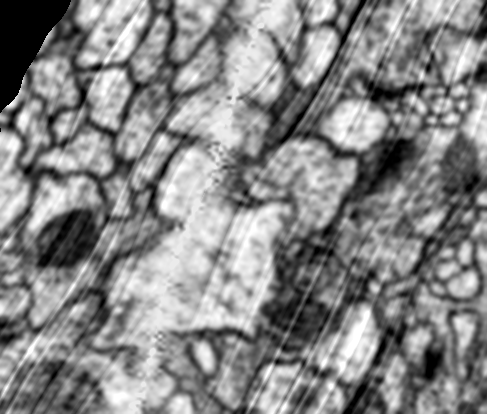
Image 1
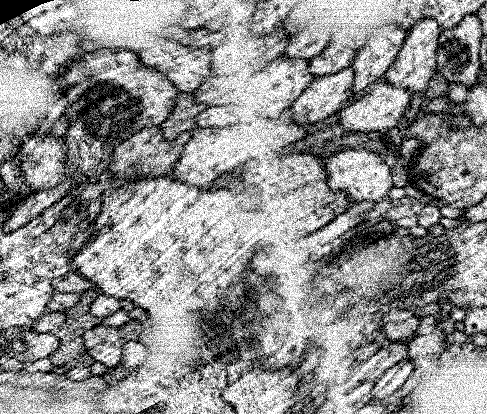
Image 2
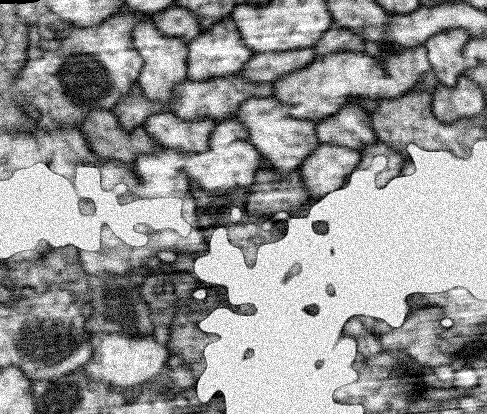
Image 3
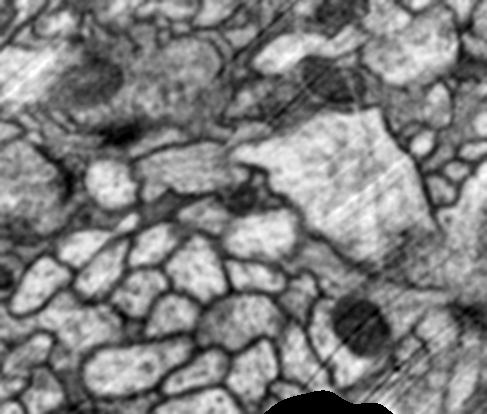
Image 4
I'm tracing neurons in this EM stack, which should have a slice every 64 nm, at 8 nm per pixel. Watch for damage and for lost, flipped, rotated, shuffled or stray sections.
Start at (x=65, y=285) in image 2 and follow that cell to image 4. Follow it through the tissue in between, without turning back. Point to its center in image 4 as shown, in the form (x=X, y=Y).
(x=439, y=190)

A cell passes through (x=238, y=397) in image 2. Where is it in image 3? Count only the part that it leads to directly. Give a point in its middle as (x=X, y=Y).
(x=128, y=362)

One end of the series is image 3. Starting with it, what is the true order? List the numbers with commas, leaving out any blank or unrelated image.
3, 1, 4, 2

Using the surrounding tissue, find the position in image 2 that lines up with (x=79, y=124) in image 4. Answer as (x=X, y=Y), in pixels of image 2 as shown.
(x=407, y=234)

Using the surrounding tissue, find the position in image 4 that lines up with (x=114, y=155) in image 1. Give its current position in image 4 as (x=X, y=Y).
(x=281, y=325)

